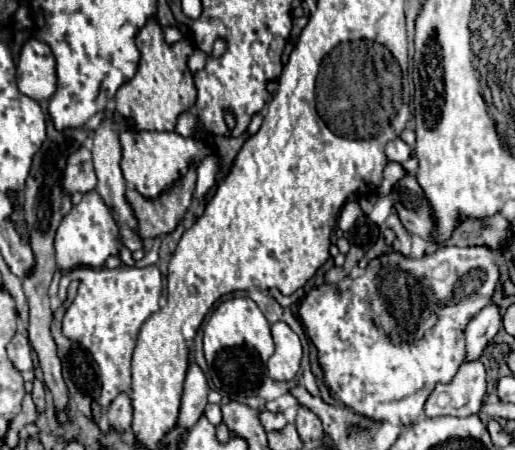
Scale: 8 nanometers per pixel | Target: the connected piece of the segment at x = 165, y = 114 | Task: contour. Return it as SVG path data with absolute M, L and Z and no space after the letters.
M156 18L148 20L146 26L138 32L136 46L142 54L142 60L136 76L118 90L116 112L126 120L126 128L134 132L144 132L144 130L174 132L178 116L188 112L196 104L196 88L194 88L192 72L186 66L186 60L194 52L195 47L188 40L180 40L168 46Z

